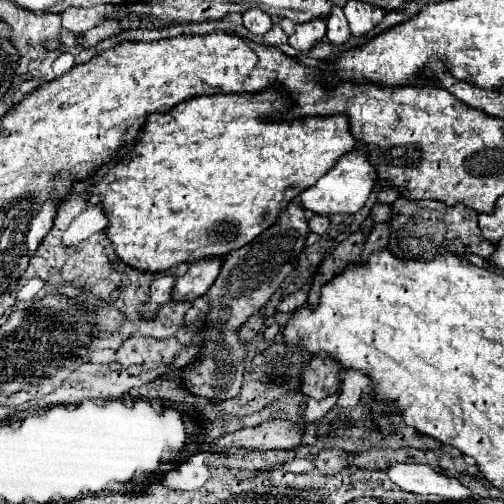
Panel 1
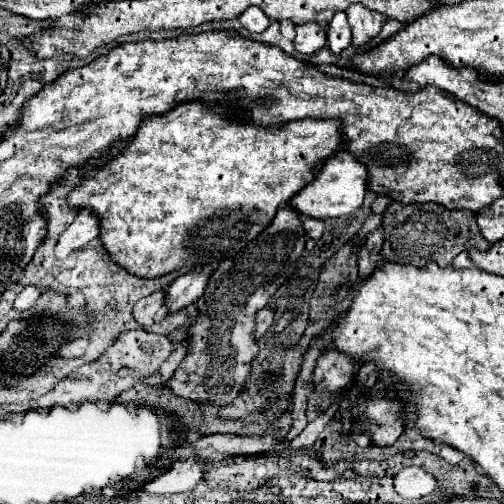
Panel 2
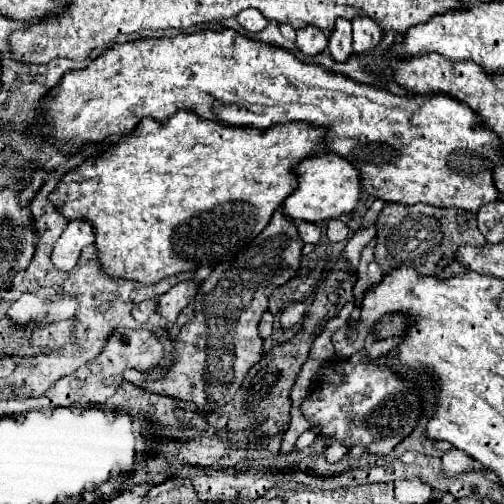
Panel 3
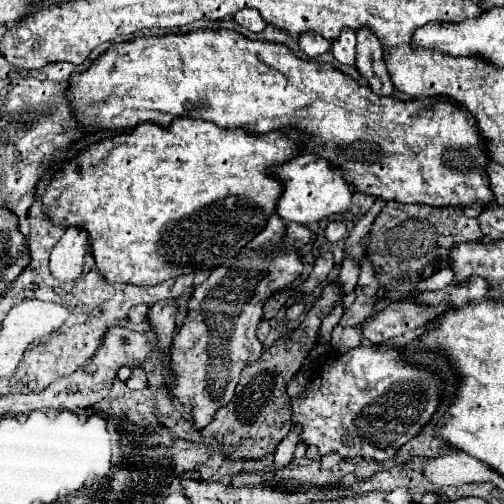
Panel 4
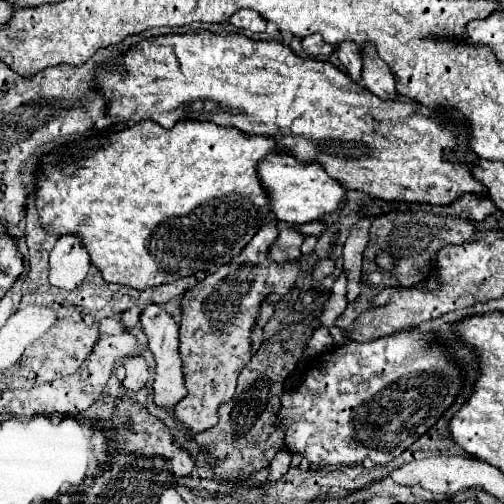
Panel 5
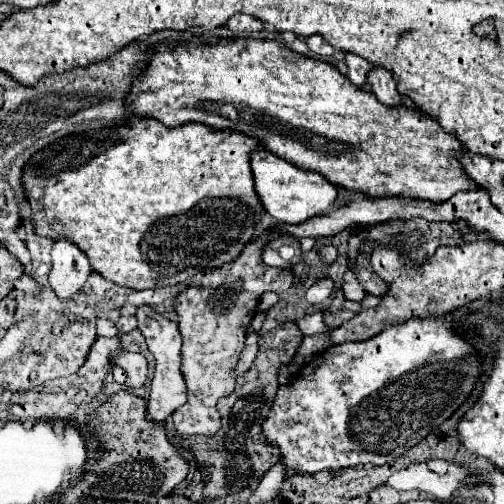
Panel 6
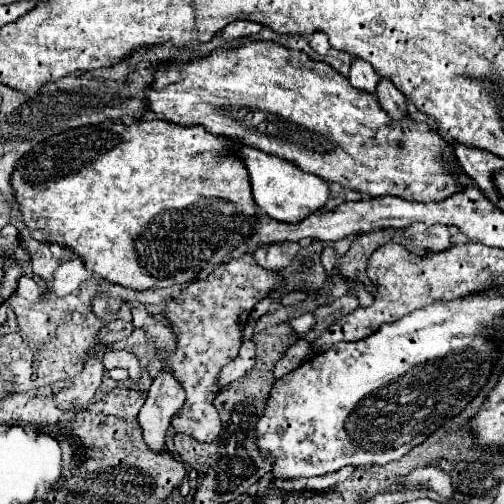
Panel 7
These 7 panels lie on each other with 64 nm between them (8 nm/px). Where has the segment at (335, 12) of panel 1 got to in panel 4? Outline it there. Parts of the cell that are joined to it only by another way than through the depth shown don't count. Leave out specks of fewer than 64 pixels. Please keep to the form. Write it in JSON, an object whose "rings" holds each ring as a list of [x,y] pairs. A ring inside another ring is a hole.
{"rings":[[[342,28],[340,36],[336,40],[332,40],[332,56],[342,62],[342,64],[354,64],[354,56],[356,56],[356,36],[350,28]]]}

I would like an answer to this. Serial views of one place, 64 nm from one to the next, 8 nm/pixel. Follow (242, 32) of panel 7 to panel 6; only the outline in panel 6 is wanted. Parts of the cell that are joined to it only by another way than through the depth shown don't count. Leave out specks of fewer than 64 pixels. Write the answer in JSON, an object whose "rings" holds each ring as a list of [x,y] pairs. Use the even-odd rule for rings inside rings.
{"rings":[[[236,14],[228,20],[226,24],[232,32],[260,32],[264,28],[264,22],[256,20],[254,16],[248,16],[248,14]]]}

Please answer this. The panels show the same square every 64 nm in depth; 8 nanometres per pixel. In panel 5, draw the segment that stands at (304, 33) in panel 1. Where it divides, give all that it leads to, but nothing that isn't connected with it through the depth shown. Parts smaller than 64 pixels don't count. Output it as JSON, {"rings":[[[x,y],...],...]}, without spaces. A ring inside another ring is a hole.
{"rings":[[[310,34],[310,36],[302,38],[302,48],[310,56],[328,56],[334,52],[334,48],[330,44],[326,44],[320,34]]]}

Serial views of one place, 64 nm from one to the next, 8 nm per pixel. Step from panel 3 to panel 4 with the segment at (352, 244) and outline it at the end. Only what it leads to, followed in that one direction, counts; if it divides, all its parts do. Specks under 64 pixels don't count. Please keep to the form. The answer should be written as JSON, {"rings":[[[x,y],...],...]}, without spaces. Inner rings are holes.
{"rings":[[[344,256],[344,260],[342,260],[342,270],[340,270],[338,280],[342,282],[342,290],[344,290],[346,294],[348,294],[348,292],[354,292],[356,282],[358,282],[358,262],[356,262],[352,256]]]}

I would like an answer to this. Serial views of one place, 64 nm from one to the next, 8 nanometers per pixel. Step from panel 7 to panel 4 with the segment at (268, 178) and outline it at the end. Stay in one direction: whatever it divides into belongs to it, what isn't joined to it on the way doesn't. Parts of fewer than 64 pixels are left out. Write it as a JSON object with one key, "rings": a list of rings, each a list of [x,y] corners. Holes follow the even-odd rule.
{"rings":[[[300,154],[294,160],[286,162],[282,168],[276,168],[274,172],[284,182],[284,194],[280,196],[276,212],[286,222],[292,220],[310,226],[332,214],[344,214],[352,204],[354,188],[344,178],[344,170],[332,166],[332,162],[324,160],[322,156]]]}

